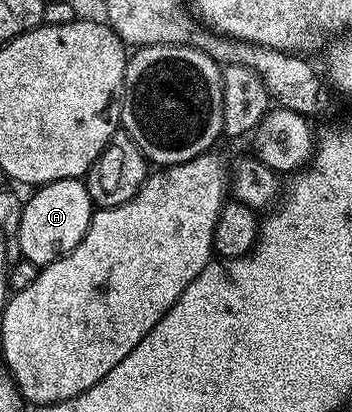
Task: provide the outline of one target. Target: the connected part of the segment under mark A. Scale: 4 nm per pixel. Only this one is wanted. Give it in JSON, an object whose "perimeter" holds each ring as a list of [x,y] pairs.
{"perimeter":[[[79,178],[47,182],[30,194],[33,195],[24,199],[23,220],[16,237],[21,245],[21,256],[40,268],[77,247],[79,240],[85,238],[95,207],[88,185]]]}

